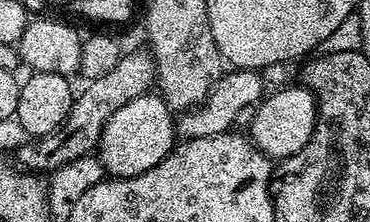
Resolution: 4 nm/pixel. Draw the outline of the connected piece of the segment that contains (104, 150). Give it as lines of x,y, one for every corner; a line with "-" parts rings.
147,93
120,105
104,125
96,156
107,176
115,179
136,177
164,161
176,145
176,119
158,93

